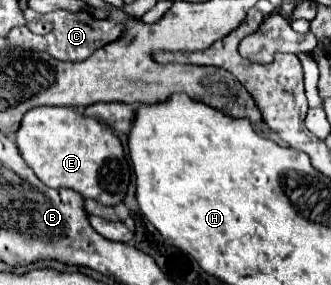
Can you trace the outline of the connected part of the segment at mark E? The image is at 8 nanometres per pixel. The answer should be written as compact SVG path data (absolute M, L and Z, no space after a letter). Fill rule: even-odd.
M66 106L32 108L16 132L16 146L24 162L50 188L70 188L106 206L114 206L126 196L130 166L122 142L96 118L78 114Z

